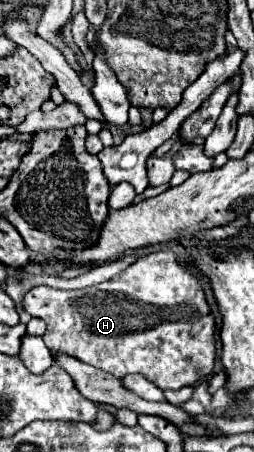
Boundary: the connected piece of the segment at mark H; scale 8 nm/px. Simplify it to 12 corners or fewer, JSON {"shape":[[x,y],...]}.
{"shape":[[175,252],[35,286],[51,352],[161,390],[205,380],[215,316]]}

